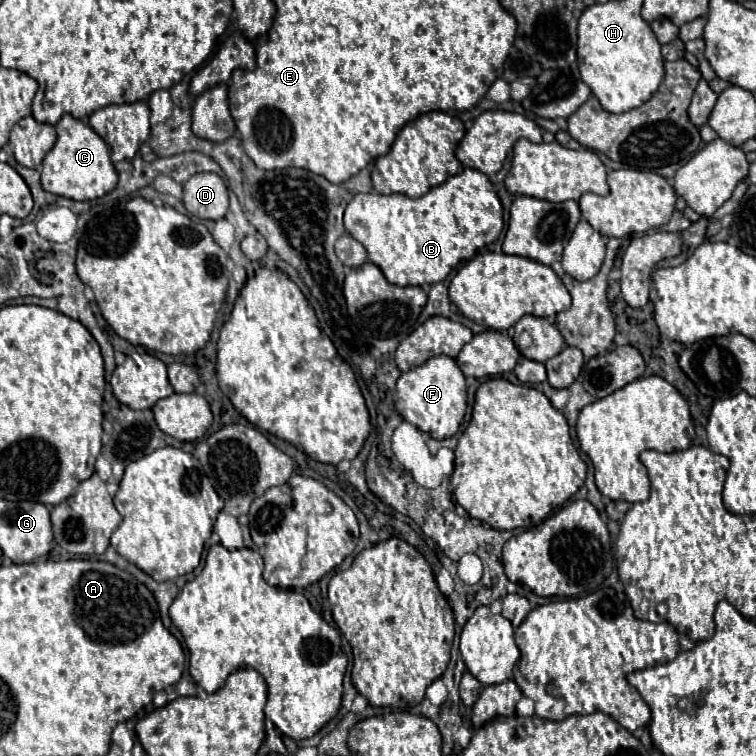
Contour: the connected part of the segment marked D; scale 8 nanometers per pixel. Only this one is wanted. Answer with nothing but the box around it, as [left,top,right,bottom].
[184,172,228,220]

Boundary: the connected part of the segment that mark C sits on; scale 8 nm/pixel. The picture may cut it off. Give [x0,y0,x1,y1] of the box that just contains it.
[42,114,118,200]

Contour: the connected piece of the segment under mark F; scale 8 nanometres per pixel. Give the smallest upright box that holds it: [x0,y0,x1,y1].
[396,354,466,440]

